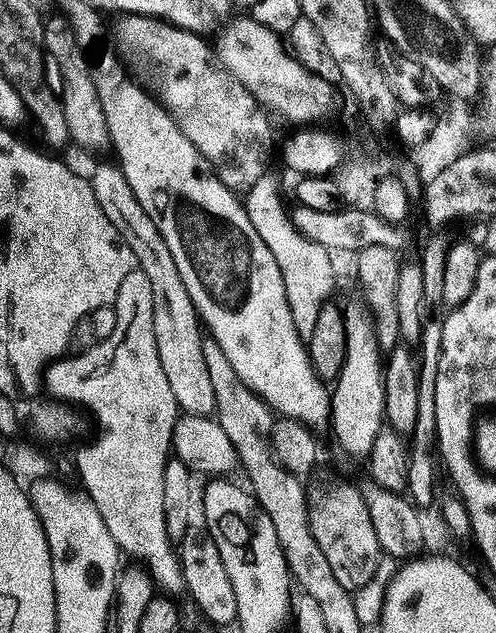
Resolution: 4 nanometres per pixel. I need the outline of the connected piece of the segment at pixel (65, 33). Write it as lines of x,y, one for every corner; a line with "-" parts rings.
57,17
51,22
48,21
44,34
43,46
49,55
58,65
58,73
62,83
60,98
65,109
66,121
74,145
84,147
88,151
98,151
110,142
107,119
104,117
103,106
100,105
99,95
93,78
93,70
89,58
85,57
85,50
75,39
72,30
69,29
69,22
62,17

